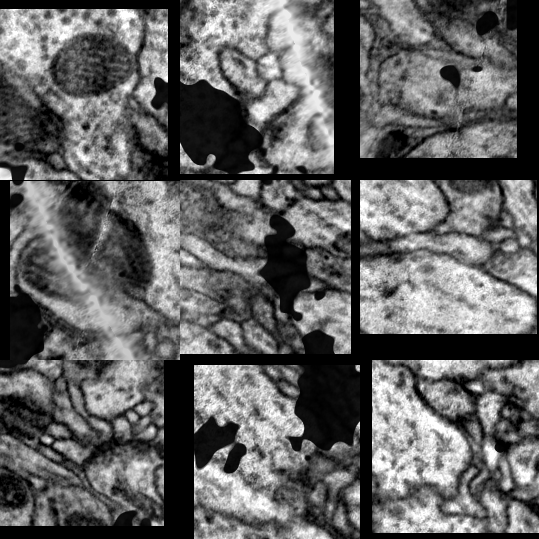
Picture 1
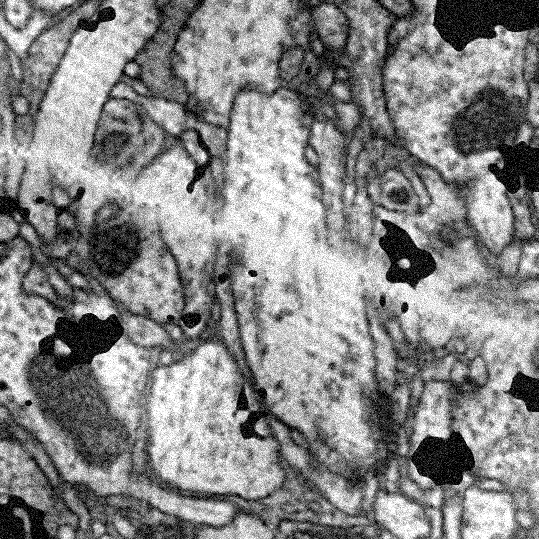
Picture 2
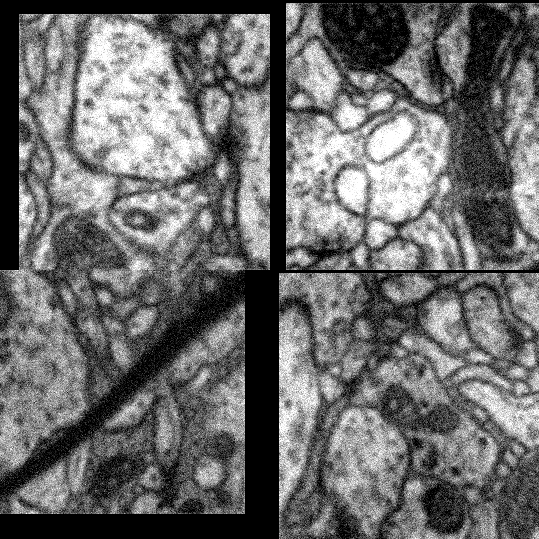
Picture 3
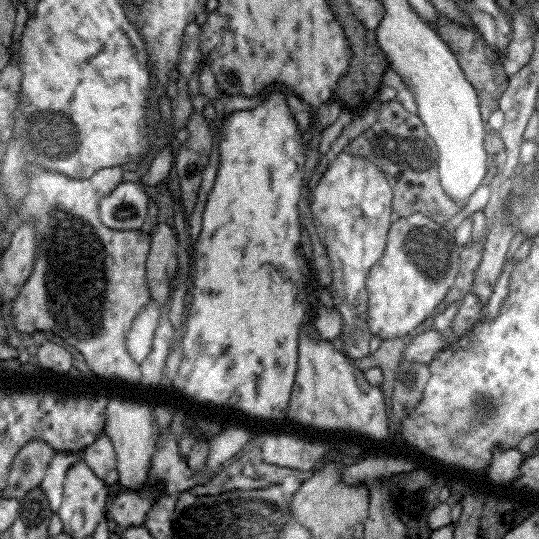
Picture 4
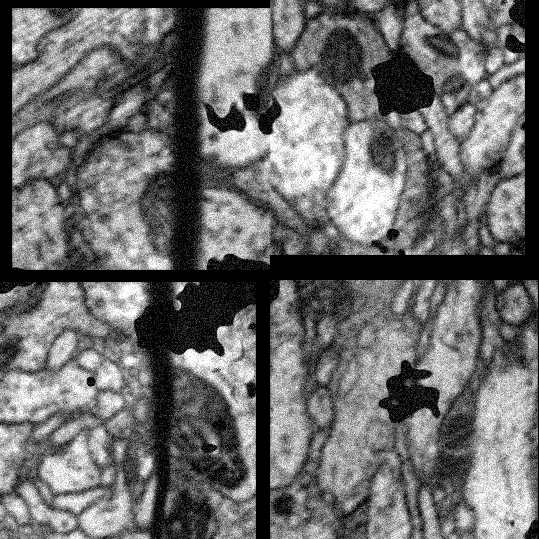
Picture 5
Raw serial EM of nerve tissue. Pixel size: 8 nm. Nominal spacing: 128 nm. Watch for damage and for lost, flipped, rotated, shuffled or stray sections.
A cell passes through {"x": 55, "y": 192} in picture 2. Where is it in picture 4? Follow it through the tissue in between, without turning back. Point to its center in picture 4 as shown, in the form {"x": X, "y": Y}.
{"x": 461, "y": 233}

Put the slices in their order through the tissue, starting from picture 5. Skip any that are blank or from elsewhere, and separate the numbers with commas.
5, 1, 3, 4, 2

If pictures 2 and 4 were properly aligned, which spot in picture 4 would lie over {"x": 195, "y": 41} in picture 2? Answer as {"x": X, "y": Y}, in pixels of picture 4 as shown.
{"x": 329, "y": 52}

